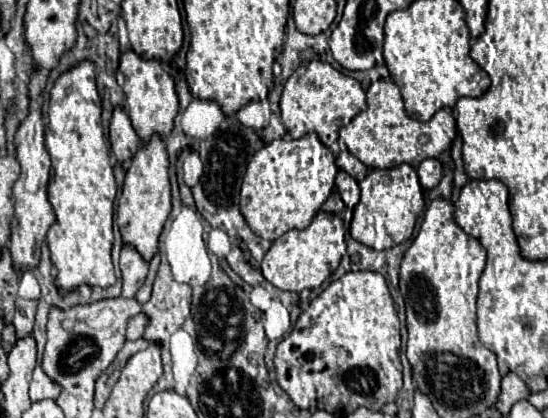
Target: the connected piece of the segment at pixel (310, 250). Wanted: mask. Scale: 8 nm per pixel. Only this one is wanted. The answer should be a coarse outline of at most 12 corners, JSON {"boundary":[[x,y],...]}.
{"boundary":[[317,212],[261,260],[281,290],[321,286],[345,254],[337,214]]}

